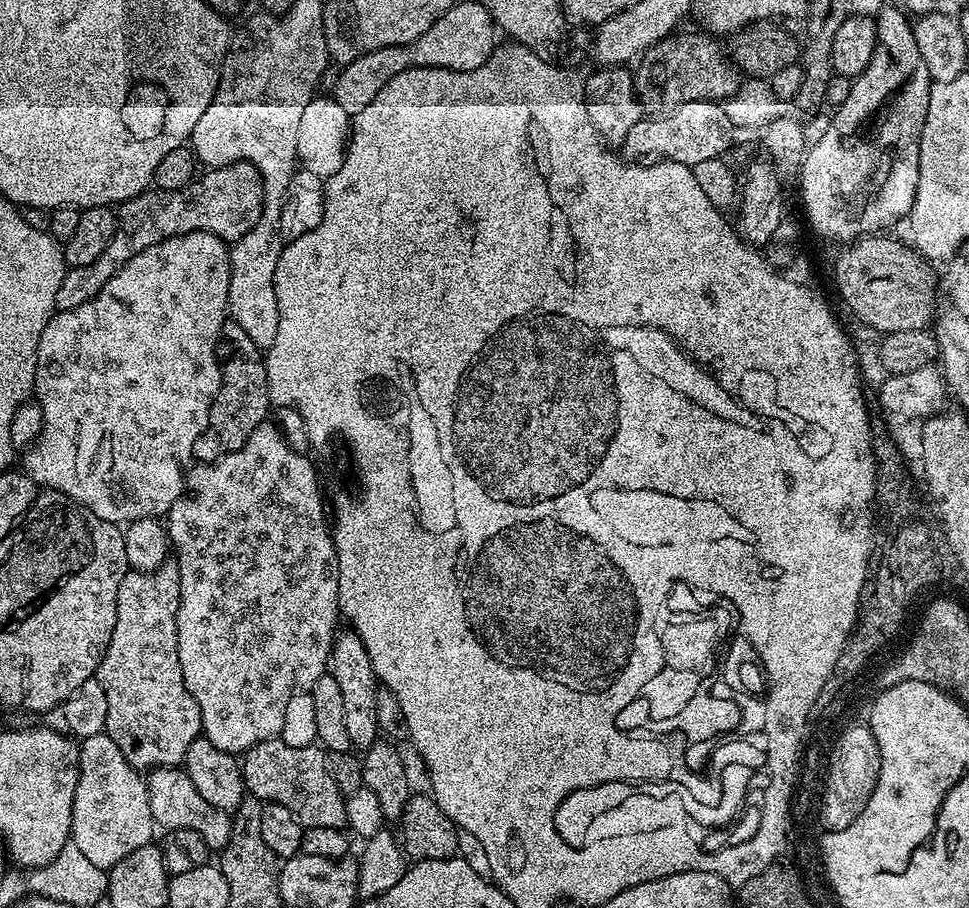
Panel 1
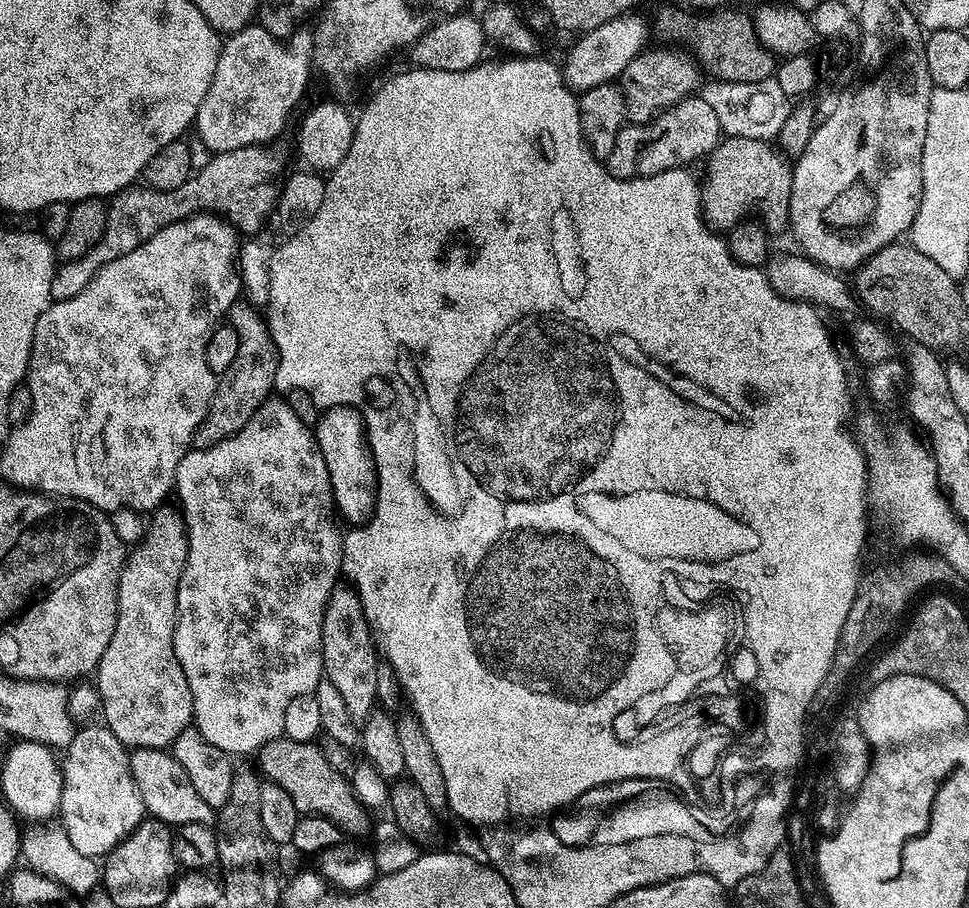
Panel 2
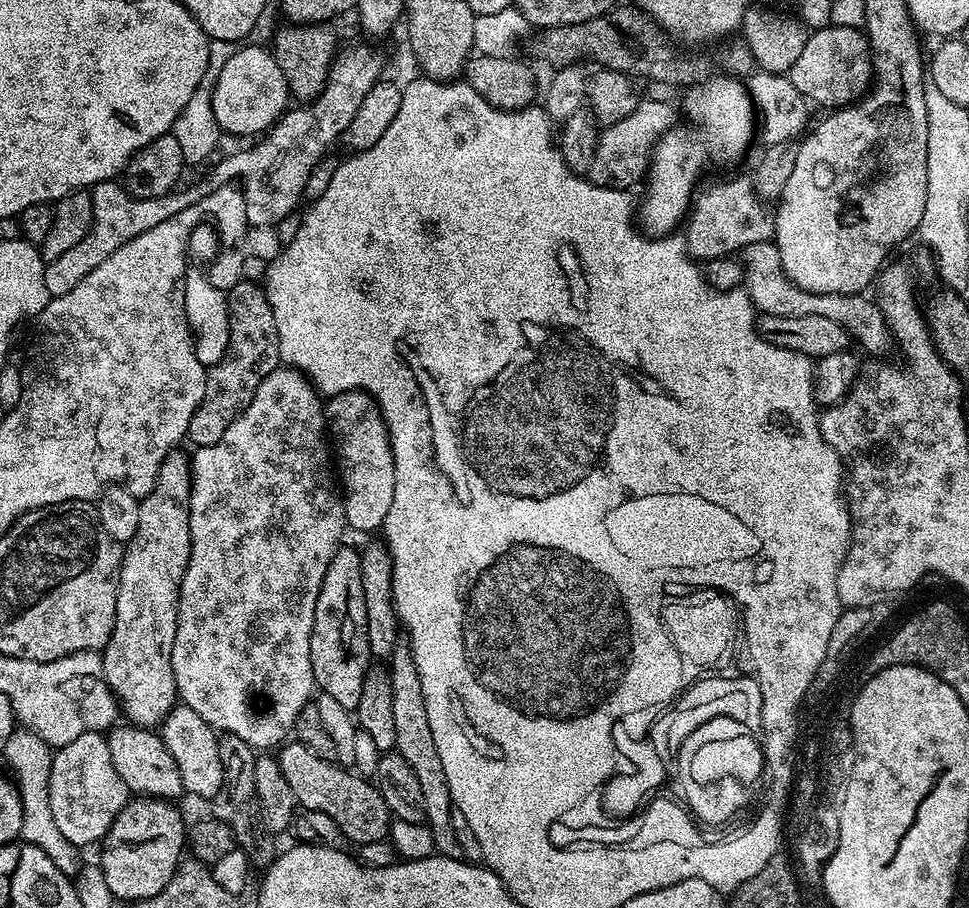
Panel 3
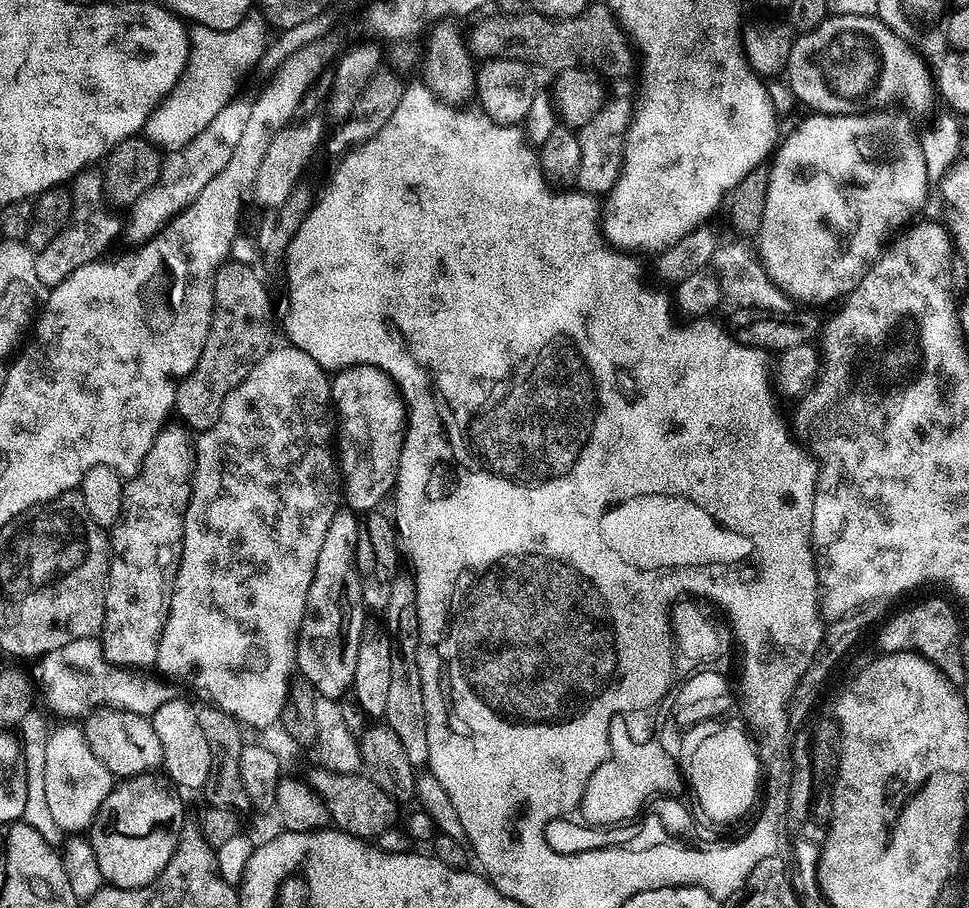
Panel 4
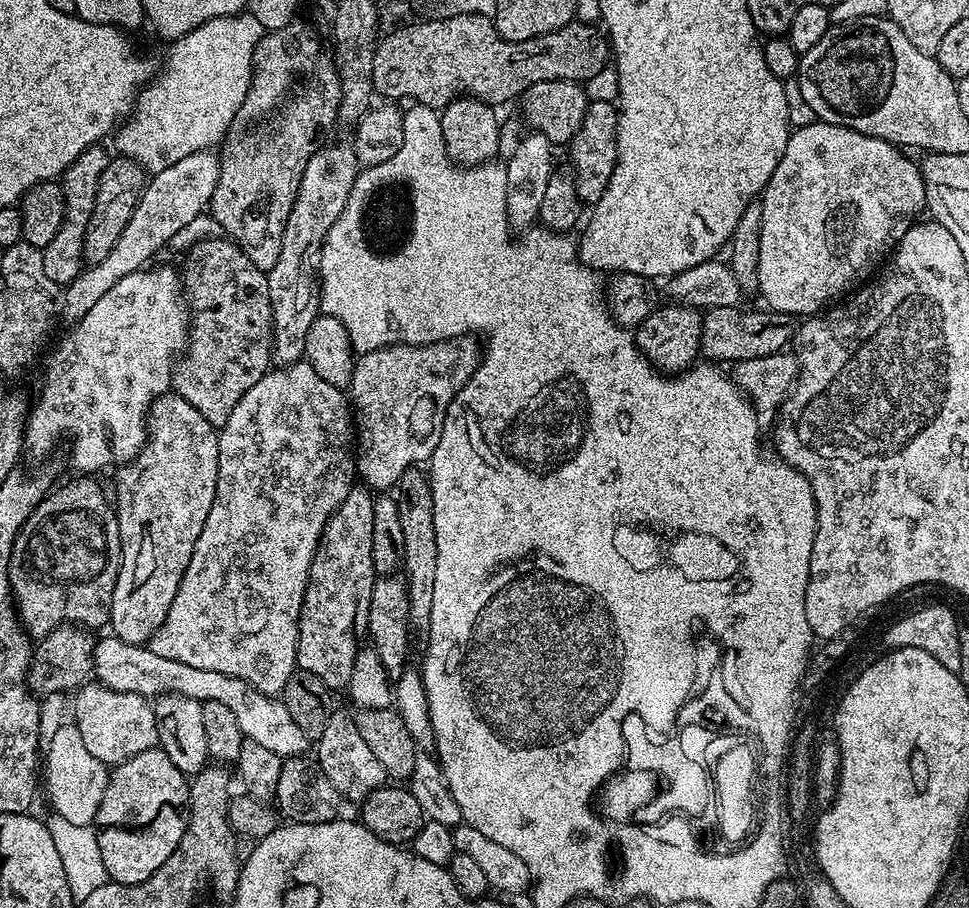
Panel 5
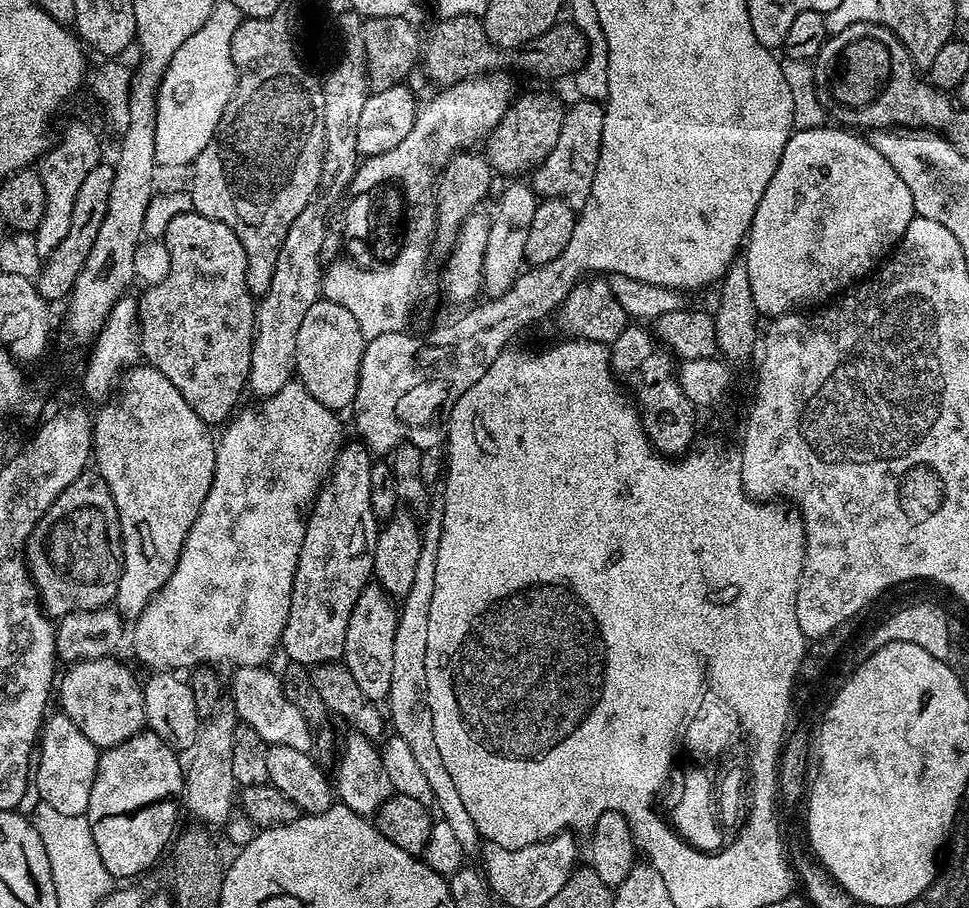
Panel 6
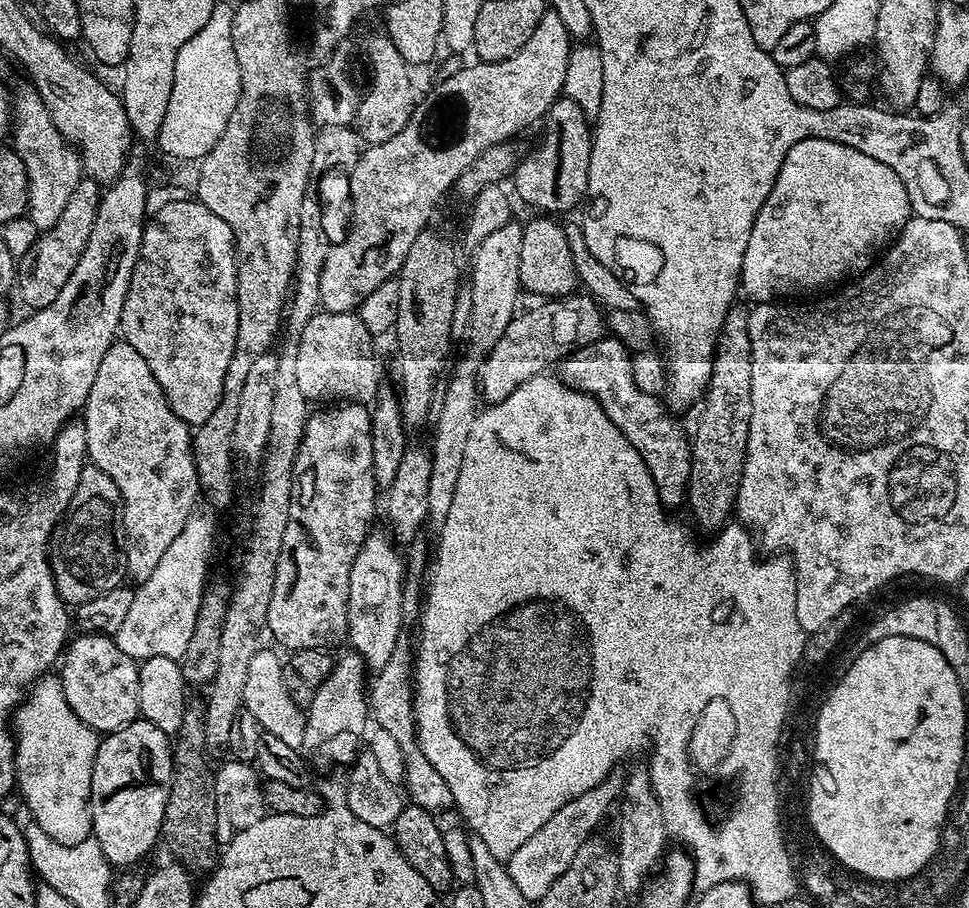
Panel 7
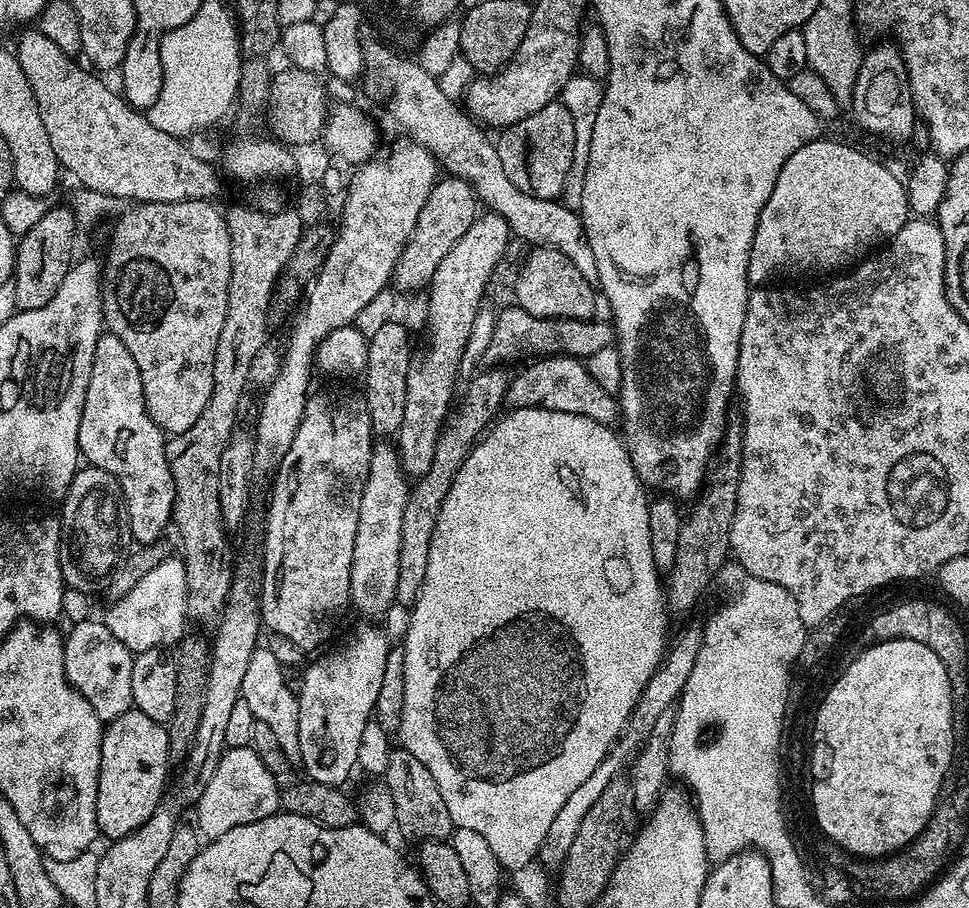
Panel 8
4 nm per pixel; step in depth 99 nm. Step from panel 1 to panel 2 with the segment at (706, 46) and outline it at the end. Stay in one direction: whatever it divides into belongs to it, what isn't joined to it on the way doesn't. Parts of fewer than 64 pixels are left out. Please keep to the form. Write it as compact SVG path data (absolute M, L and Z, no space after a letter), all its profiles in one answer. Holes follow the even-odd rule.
M662 46L656 47L660 48L653 52L641 51L618 77L618 89L624 97L624 115L628 124L647 124L661 112L679 104L681 100L689 99L701 83L701 69L689 55L678 50L670 52L662 49L665 48Z

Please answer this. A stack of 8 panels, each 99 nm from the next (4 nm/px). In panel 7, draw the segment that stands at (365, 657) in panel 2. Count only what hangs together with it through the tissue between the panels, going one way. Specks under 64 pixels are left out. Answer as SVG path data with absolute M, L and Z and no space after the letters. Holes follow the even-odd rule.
M340 402L335 406L324 406L321 412L313 411L309 415L304 427L304 437L300 442L300 449L296 455L296 468L294 483L292 485L292 497L288 507L288 521L282 534L280 543L280 553L276 563L276 573L274 574L274 590L270 594L270 606L268 607L267 631L272 632L272 636L287 650L310 650L311 648L323 648L325 650L335 649L335 644L344 644L347 634L347 599L350 598L350 572L354 560L358 557L358 552L367 539L370 529L373 527L372 515L376 512L376 492L378 485L372 473L372 447L370 446L370 426L372 417L369 409L363 403Z

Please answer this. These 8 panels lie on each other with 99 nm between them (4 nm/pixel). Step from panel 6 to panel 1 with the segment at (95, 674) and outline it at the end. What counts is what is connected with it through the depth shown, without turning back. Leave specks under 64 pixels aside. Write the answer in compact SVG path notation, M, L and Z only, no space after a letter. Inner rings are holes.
M183 767L153 768L147 773L146 779L152 818L159 827L161 824L161 829L198 830L198 834L202 834L202 838L210 850L222 850L226 846L226 842L230 842L231 815L218 810L218 806L210 806L210 802L206 802L206 798L202 798L202 794L198 794L194 782L190 782Z

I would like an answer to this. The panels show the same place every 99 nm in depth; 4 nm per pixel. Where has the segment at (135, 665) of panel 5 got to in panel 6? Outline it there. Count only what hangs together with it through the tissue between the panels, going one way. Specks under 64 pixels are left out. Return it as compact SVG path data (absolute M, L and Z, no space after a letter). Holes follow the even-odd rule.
M240 666L232 676L230 698L236 707L237 717L243 723L254 726L265 744L291 746L294 750L311 753L314 748L314 728L302 718L302 713L286 699L280 685L280 677L268 666Z

